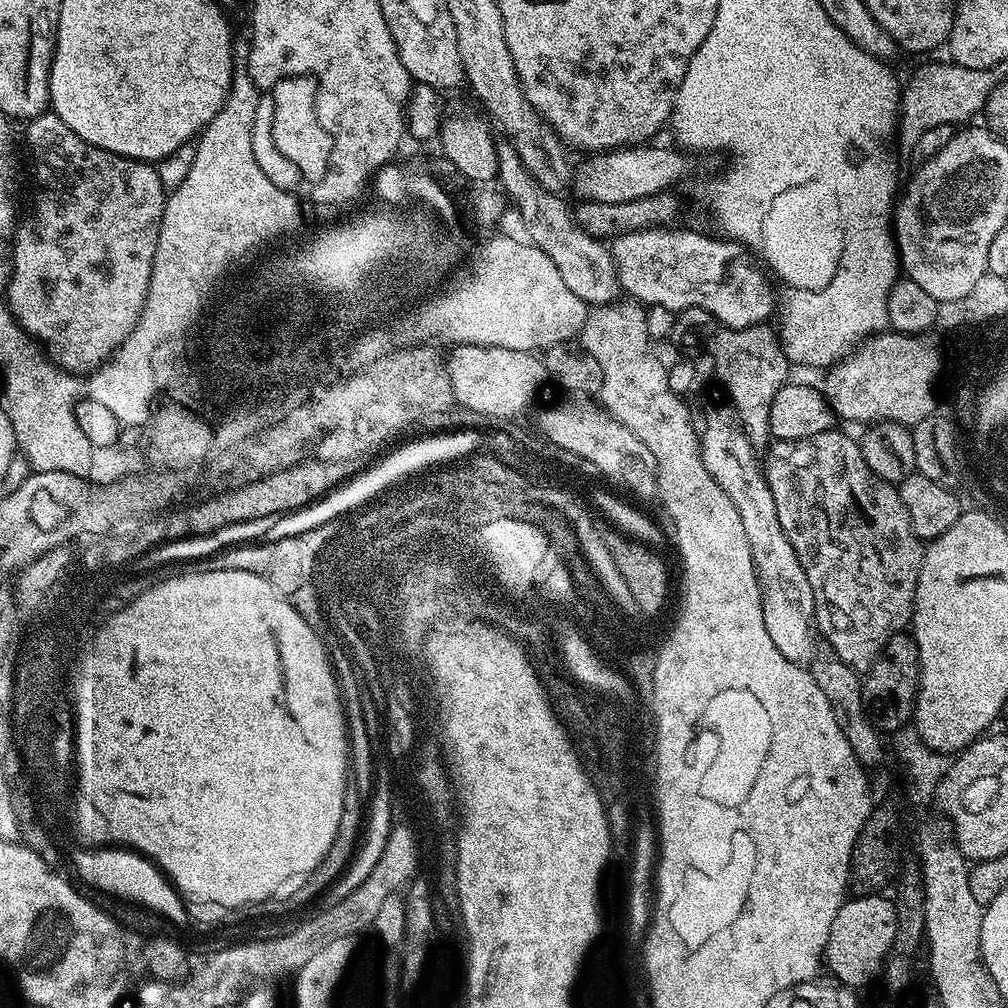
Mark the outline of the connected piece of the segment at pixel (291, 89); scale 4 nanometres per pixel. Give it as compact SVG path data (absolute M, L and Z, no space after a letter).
M288 76L270 90L274 102L272 138L282 154L296 164L301 179L307 184L321 185L332 166L335 153L333 136L319 118L319 80L315 76Z

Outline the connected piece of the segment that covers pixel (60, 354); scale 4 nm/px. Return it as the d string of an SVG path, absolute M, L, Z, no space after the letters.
M51 110L27 121L25 128L36 193L32 209L17 223L10 245L6 303L13 318L42 345L57 368L84 378L119 350L138 322L152 247L162 226L166 190L149 161L131 160L78 138Z

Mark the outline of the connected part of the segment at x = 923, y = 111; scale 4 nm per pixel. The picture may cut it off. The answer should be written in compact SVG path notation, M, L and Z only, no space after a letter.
M928 64L918 69L901 89L901 116L898 120L898 148L906 158L913 157L913 148L922 134L931 127L948 125L958 126L967 123L974 114L979 115L984 108L986 87L984 88L985 69L963 67L960 64Z

